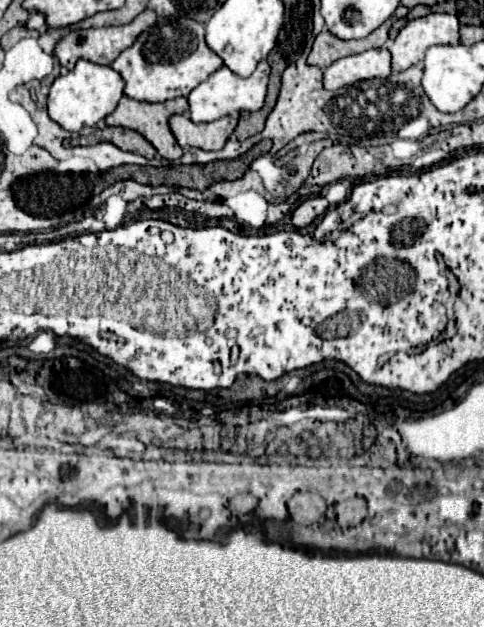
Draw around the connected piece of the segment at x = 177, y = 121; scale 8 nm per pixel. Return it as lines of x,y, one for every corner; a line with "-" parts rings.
172,115
170,129
180,147
198,147
204,151
220,151
236,129
236,115
210,123
192,123
188,115

